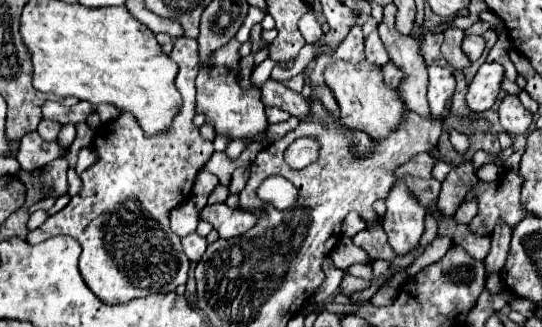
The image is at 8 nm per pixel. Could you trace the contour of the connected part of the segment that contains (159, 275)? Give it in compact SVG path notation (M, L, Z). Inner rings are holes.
M188 37L174 39L174 47L168 57L180 67L176 75L176 89L180 89L182 95L182 105L178 107L178 113L170 129L166 129L164 133L146 135L142 127L136 123L136 117L132 113L122 113L118 119L102 125L94 137L94 151L98 153L98 161L80 175L82 179L80 193L74 195L60 213L48 217L44 225L30 231L26 237L32 245L42 243L46 237L54 235L74 237L82 245L82 259L80 259L82 279L90 287L90 291L108 305L126 303L134 297L144 297L152 293L168 293L174 291L178 285L184 285L188 279L190 261L182 251L180 237L174 235L168 227L168 215L176 205L180 205L186 199L184 191L188 193L192 191L194 177L200 171L200 167L210 159L214 147L210 141L204 141L200 137L198 129L192 123L192 117L196 115L194 79L200 63L198 41Z

